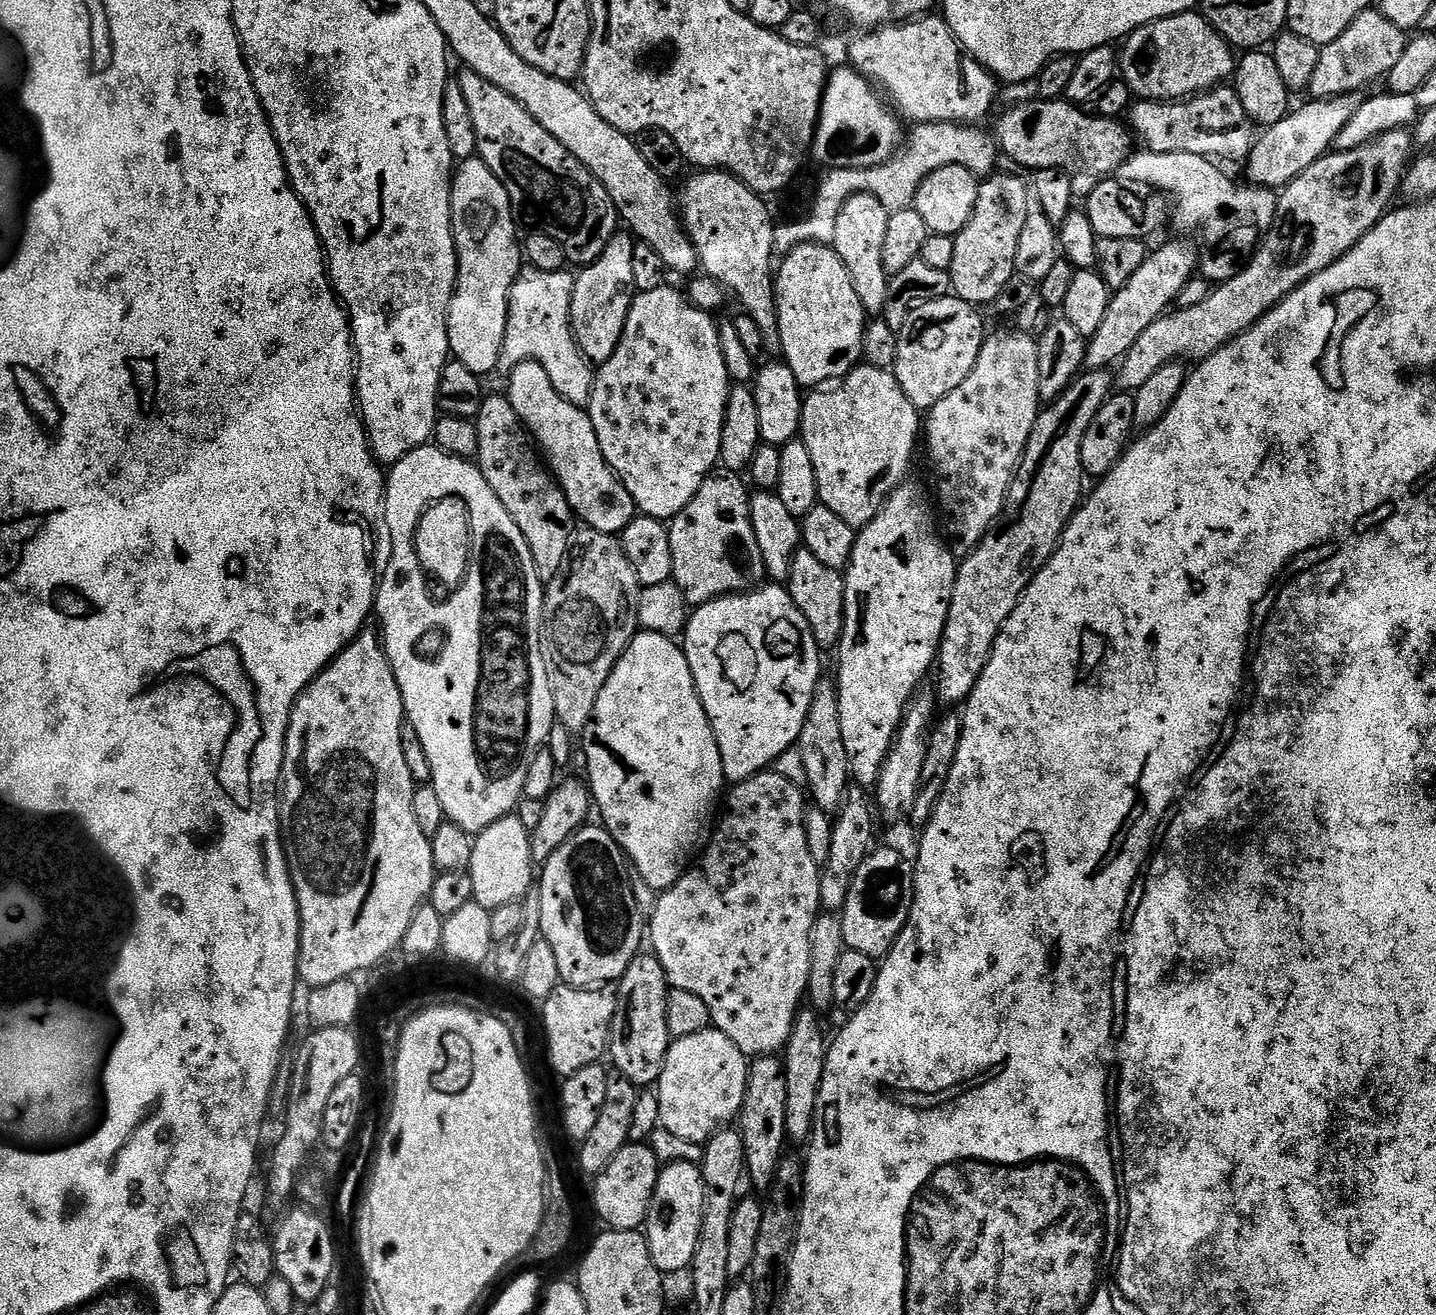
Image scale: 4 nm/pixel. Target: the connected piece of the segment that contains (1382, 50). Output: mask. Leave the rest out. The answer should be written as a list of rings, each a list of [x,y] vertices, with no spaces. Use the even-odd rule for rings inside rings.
[[[1369,10],[1358,14],[1354,22],[1334,42],[1320,49],[1318,66],[1310,85],[1311,95],[1316,98],[1344,96],[1359,93],[1360,88],[1372,84],[1376,79],[1387,77],[1388,72],[1402,58],[1406,43],[1405,29],[1394,26],[1379,10]]]

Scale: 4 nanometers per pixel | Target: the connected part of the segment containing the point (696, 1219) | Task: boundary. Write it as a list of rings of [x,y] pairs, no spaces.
[[[688,1160],[665,1163],[654,1186],[654,1198],[650,1202],[646,1235],[648,1249],[654,1266],[662,1274],[691,1269],[692,1259],[698,1250],[698,1238],[704,1217],[704,1179],[699,1167]]]

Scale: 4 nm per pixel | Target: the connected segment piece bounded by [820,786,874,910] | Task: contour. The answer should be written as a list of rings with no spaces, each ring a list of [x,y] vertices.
[[[860,786],[849,787],[844,803],[840,805],[839,812],[834,816],[830,858],[822,865],[820,873],[820,903],[828,910],[843,909],[846,898],[850,894],[850,882],[854,878],[858,866],[874,848],[874,843],[872,844],[873,805],[870,800],[870,805],[868,805],[863,791],[865,792],[865,789]]]

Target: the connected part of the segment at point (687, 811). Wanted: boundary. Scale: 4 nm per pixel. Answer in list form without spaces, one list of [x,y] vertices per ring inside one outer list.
[[[637,631],[610,678],[606,678],[592,712],[592,721],[584,729],[582,739],[582,751],[588,759],[586,780],[595,807],[598,812],[600,808],[600,816],[604,819],[601,820],[603,827],[634,865],[639,879],[641,876],[655,890],[672,888],[688,871],[697,853],[707,845],[717,815],[716,803],[719,800],[721,803],[726,788],[716,735],[696,693],[696,683],[683,647],[673,637]]]

